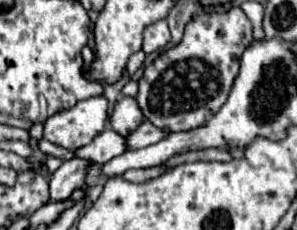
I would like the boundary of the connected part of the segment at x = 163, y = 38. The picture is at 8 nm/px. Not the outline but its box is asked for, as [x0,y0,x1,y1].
[143,20,171,54]

